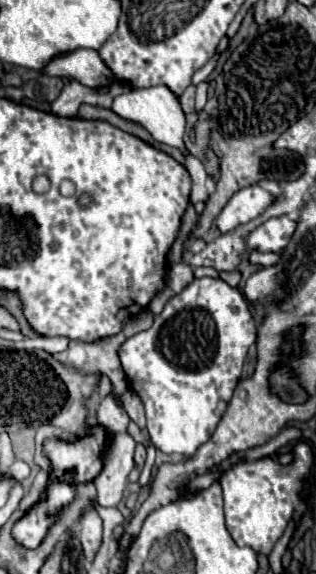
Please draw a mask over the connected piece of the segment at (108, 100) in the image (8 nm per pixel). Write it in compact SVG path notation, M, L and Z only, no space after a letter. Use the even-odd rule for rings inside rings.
M67 81L61 95L51 103L51 111L55 115L61 115L61 117L76 117L81 103L89 103L89 105L97 105L97 107L109 107L112 105L113 97L122 93L129 93L129 91L131 91L131 87L125 83L119 83L119 81L115 81L107 93L89 89L89 87L81 85L79 81Z

